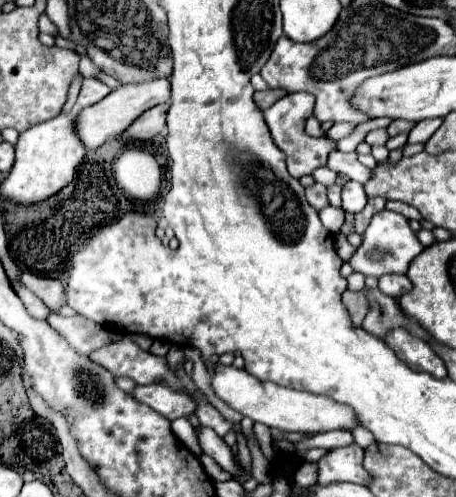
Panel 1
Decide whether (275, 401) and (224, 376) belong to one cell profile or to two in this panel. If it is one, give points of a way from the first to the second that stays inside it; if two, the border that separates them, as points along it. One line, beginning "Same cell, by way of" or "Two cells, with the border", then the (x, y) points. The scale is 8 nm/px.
Same cell, by way of (250, 395)

